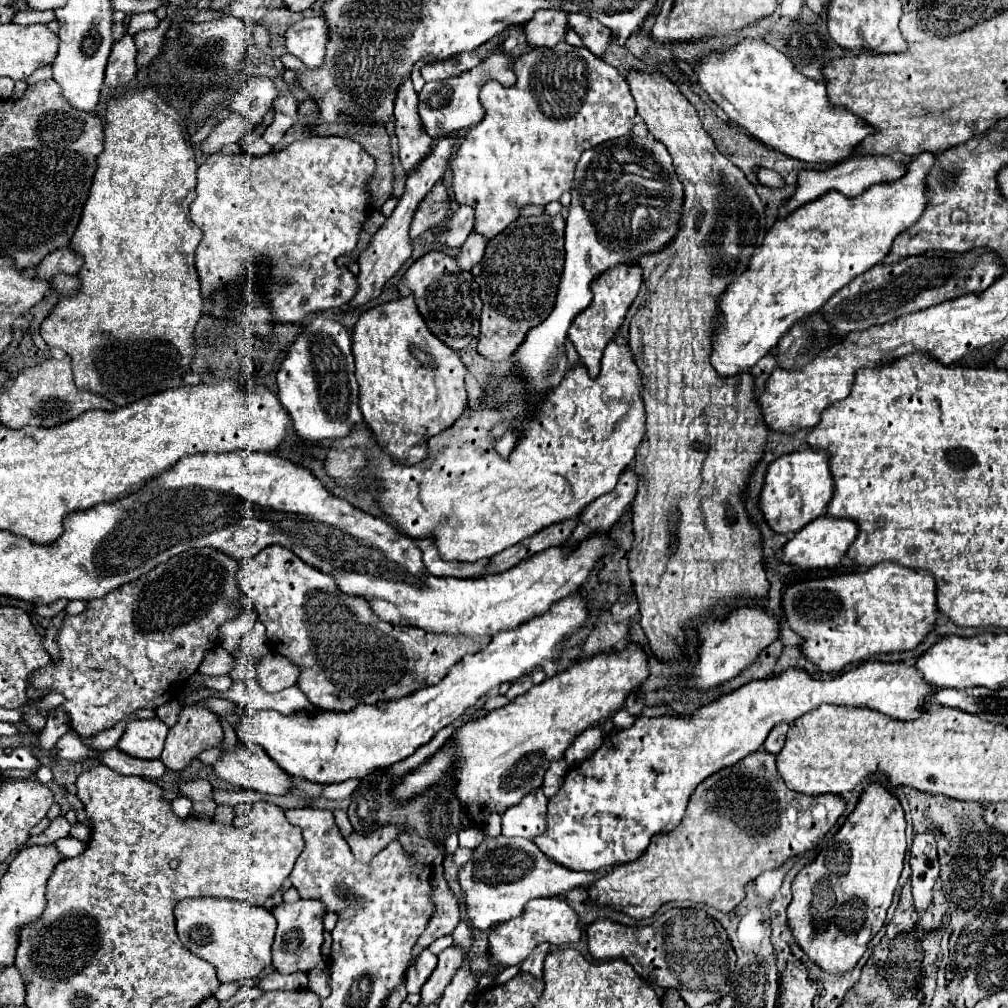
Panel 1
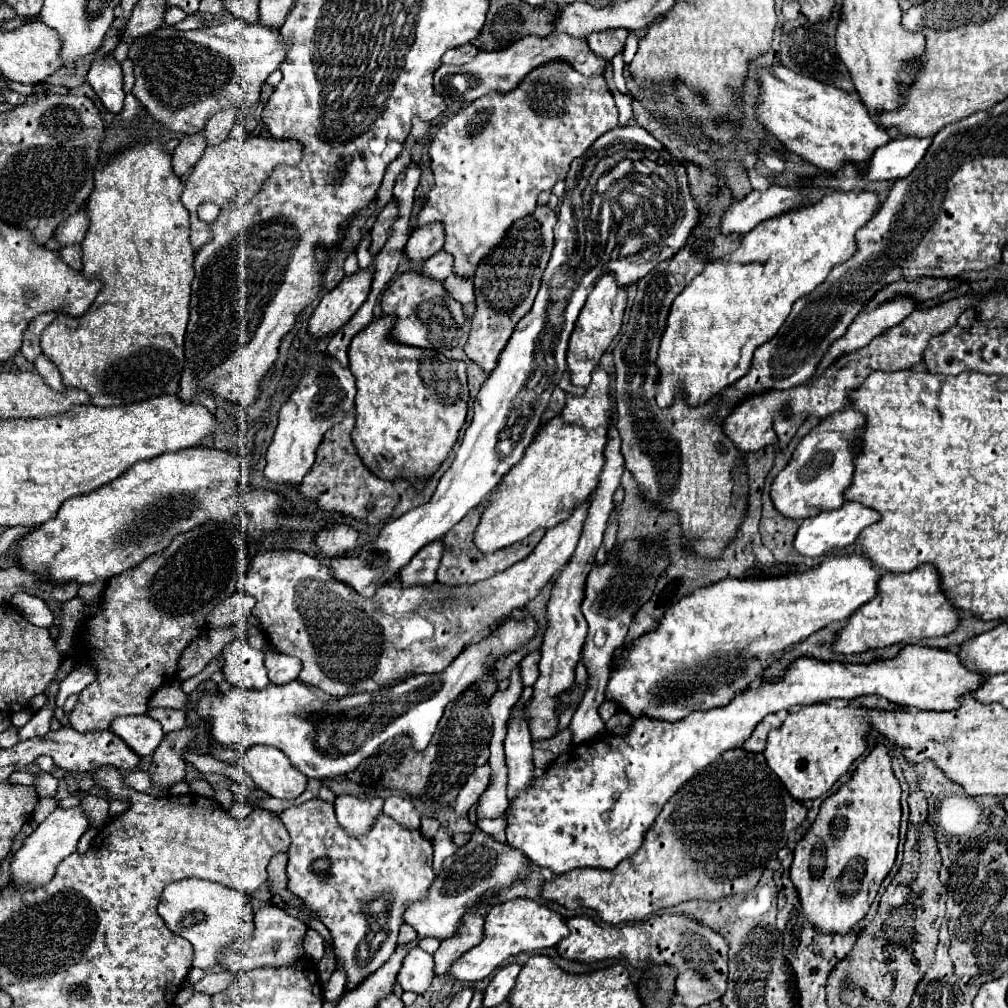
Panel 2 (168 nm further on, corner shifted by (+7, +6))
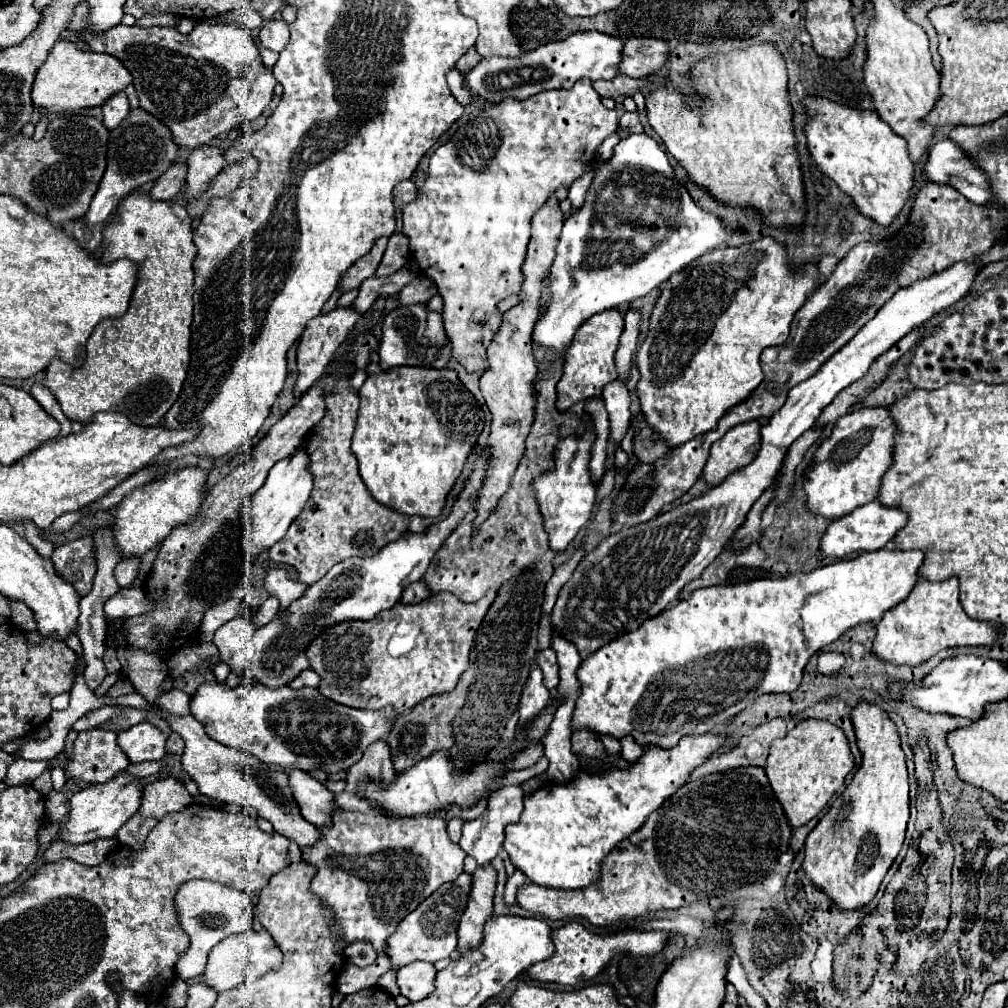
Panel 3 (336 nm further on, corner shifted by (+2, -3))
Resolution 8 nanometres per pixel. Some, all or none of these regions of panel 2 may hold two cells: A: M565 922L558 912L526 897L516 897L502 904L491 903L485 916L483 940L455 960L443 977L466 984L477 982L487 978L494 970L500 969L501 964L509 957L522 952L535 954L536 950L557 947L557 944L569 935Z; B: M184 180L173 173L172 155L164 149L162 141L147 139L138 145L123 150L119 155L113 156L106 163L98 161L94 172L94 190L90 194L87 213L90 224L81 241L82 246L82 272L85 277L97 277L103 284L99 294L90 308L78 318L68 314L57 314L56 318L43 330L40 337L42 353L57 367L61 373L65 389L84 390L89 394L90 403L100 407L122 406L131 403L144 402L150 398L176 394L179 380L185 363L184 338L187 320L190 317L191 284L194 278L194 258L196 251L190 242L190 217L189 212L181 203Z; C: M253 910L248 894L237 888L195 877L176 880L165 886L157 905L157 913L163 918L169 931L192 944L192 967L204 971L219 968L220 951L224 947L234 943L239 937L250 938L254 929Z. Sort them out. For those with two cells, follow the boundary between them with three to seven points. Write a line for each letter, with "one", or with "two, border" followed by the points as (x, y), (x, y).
A: one
B: one
C: one

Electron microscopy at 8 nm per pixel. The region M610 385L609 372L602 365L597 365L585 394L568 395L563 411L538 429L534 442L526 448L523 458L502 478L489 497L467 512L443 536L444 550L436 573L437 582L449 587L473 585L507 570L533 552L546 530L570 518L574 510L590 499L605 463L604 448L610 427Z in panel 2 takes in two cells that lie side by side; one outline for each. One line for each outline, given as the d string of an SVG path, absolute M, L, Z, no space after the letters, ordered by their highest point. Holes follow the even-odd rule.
M597 365L592 372L592 380L586 386L583 396L567 396L565 408L552 420L536 432L534 442L526 448L523 458L515 464L501 483L489 493L490 501L482 512L474 542L483 553L496 552L506 546L516 544L530 536L534 530L557 526L572 516L581 504L595 493L604 460L604 448L607 445L608 427L610 427L610 385L609 372L602 365Z
M485 497L482 502L477 504L475 508L467 512L467 515L455 524L454 528L451 528L445 536L442 538L442 544L444 550L442 552L441 562L437 569L436 581L449 587L463 586L463 585L473 585L482 580L488 580L491 576L499 574L513 566L513 564L519 563L519 561L527 558L534 548L537 547L539 542L541 542L543 535L545 535L544 529L537 529L527 536L526 539L517 542L516 544L511 544L511 546L506 546L502 550L497 550L496 552L483 553L479 550L474 542L474 534L478 528L479 521L484 509L486 509L490 498Z

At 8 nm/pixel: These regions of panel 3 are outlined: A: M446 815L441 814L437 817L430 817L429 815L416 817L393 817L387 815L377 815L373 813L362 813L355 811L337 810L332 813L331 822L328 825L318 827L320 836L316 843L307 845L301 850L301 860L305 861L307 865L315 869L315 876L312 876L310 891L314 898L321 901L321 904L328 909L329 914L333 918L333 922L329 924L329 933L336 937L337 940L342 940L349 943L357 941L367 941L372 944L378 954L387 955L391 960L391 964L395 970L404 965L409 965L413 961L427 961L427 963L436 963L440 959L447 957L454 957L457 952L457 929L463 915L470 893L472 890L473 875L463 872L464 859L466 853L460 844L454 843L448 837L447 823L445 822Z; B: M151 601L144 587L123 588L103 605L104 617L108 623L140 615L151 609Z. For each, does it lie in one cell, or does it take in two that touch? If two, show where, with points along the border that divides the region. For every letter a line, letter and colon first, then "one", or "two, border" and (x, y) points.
A: two, border (463, 872), (453, 880), (438, 886), (396, 926), (386, 940), (385, 952)
B: one

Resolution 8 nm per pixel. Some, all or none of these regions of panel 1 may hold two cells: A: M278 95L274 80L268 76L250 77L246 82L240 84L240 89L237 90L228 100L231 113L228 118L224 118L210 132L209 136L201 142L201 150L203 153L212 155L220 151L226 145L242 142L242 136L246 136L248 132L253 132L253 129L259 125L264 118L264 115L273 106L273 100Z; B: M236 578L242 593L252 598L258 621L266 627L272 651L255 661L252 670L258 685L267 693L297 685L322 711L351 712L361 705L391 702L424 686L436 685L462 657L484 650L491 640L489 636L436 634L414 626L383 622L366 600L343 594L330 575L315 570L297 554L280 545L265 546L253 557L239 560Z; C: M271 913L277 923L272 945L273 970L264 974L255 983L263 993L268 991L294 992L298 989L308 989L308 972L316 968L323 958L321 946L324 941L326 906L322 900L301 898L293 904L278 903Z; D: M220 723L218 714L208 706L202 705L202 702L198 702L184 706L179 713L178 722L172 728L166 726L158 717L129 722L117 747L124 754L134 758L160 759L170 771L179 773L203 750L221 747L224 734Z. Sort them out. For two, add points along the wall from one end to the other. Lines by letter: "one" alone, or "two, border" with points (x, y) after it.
A: two, border (231, 111), (238, 112), (253, 128)
B: two, border (272, 652), (281, 653), (297, 668), (297, 684)
C: two, border (273, 970), (282, 973), (297, 972), (299, 970), (307, 972)
D: two, border (169, 728), (163, 743), (159, 758)

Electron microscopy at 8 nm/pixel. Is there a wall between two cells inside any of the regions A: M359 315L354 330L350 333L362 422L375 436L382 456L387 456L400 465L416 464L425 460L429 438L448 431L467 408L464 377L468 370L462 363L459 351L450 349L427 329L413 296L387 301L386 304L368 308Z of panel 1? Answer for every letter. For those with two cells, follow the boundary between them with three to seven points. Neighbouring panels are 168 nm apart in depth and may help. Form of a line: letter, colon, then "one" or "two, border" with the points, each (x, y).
A: one

